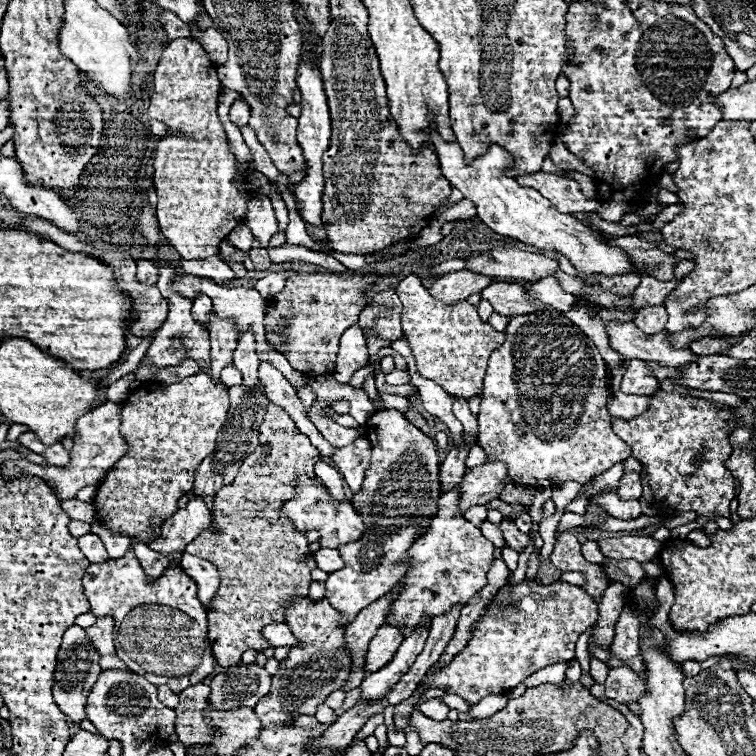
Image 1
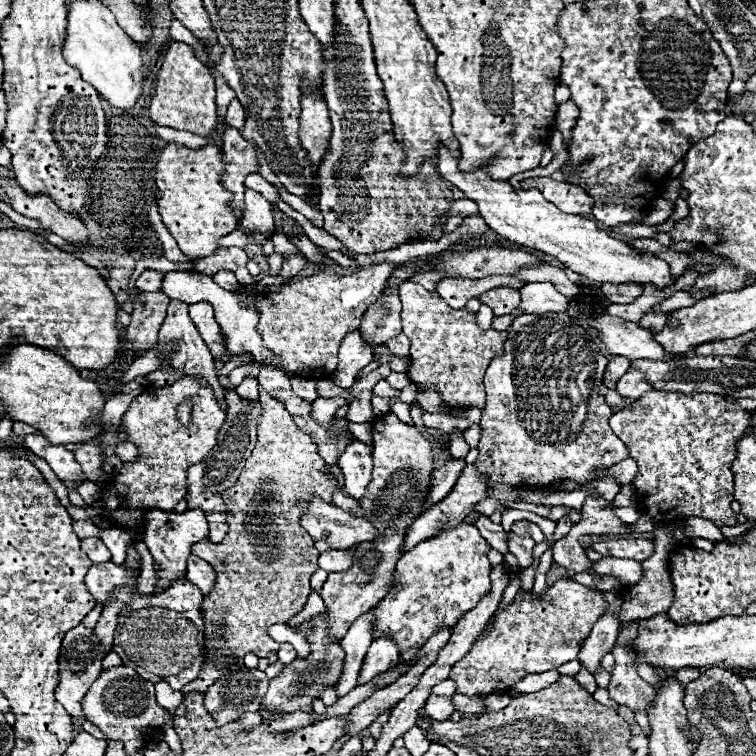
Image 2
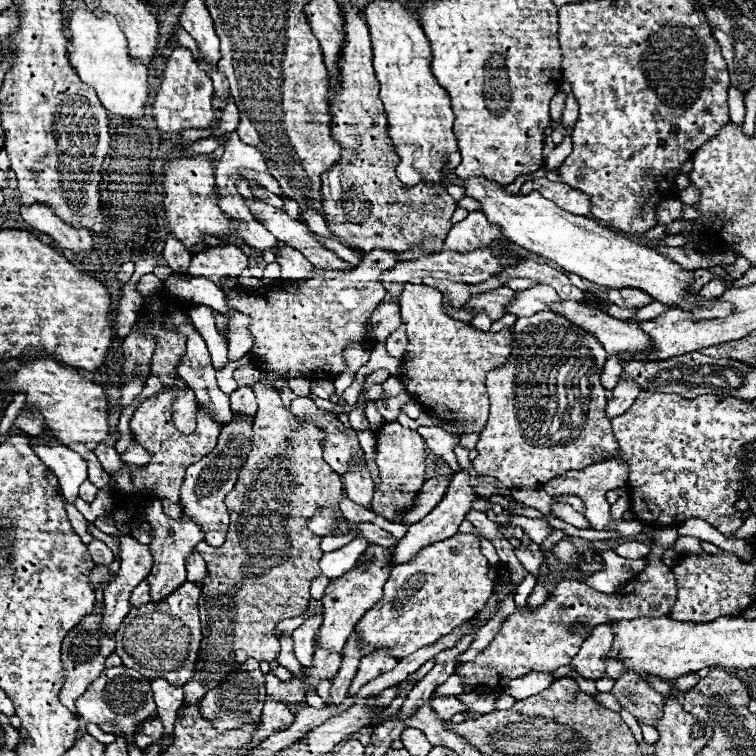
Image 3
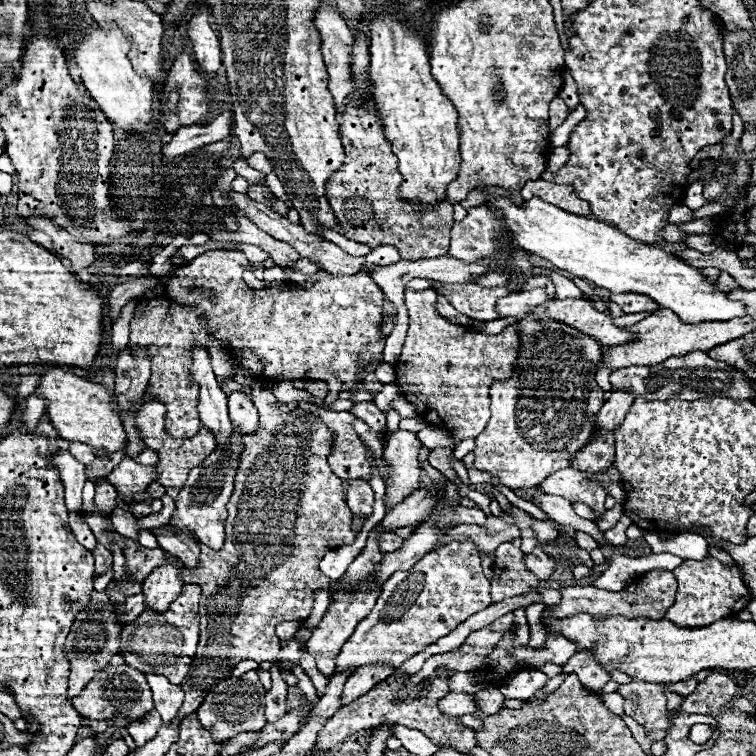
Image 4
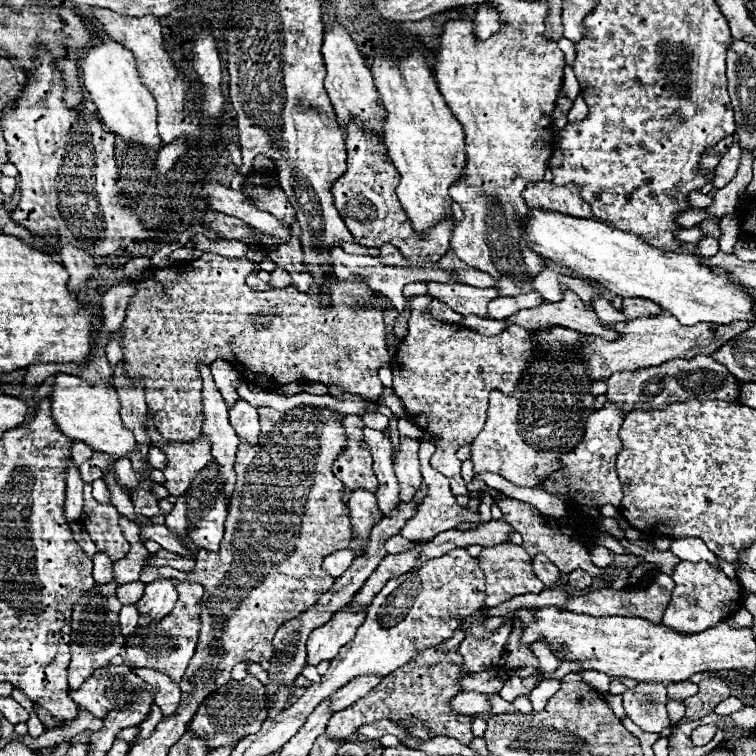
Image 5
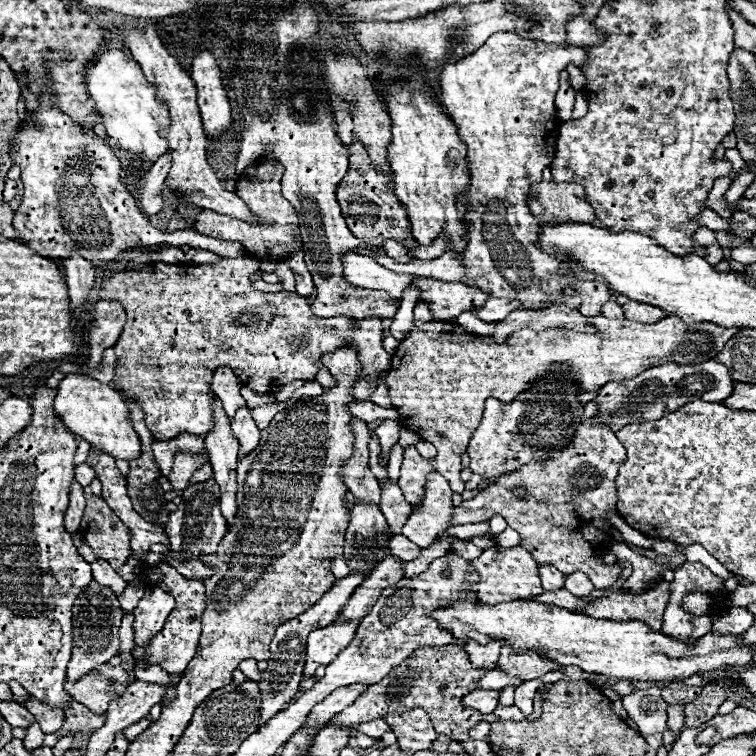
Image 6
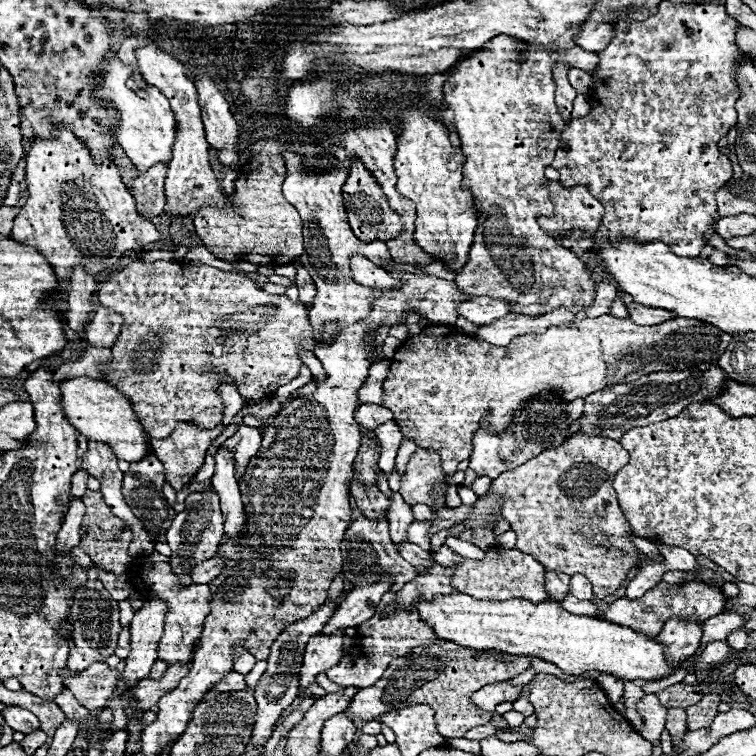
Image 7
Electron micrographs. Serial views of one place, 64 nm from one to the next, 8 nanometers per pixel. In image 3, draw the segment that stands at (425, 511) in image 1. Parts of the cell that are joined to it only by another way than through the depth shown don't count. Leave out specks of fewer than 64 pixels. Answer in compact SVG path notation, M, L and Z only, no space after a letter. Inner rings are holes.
M384 422L376 432L376 466L380 482L374 488L370 510L408 510L418 496L418 490L424 484L428 468L428 448L424 438L410 428L400 426L398 422ZM370 544L364 550L364 554L358 558L358 562L352 570L348 570L340 578L330 578L330 584L326 586L326 592L322 598L324 622L322 622L322 626L314 638L314 642L318 646L338 650L338 652L342 650L346 638L350 636L350 632L354 630L354 626L358 624L362 614L366 614L370 608L374 608L374 604L382 598L382 586L384 586L386 578L390 576L390 570L392 570L392 562L390 562L392 552L394 552L392 546L382 548L378 544Z

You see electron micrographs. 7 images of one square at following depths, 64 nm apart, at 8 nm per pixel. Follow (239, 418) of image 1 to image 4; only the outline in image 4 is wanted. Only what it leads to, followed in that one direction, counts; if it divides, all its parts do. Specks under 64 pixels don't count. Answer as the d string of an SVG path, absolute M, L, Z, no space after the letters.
M234 430L232 436L228 438L228 448L216 448L200 466L194 466L188 474L186 486L180 490L176 506L178 510L174 512L170 524L176 528L192 528L196 532L198 542L220 550L224 544L224 526L226 526L226 504L228 498L234 490L234 476L240 466L240 454L242 454L242 432Z

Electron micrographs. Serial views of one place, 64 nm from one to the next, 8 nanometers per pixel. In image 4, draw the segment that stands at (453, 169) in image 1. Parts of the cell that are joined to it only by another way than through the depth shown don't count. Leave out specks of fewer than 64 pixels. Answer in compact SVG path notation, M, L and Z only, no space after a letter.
M488 196L486 206L492 214L498 214L498 218L504 220L520 248L546 258L560 270L594 282L600 288L608 288L614 294L636 292L650 296L662 308L676 312L686 324L726 322L746 314L742 302L728 300L726 292L716 292L714 282L702 278L702 270L684 264L670 252L638 242L604 222L558 210L548 202L542 202L538 196L524 200L522 206L506 196Z

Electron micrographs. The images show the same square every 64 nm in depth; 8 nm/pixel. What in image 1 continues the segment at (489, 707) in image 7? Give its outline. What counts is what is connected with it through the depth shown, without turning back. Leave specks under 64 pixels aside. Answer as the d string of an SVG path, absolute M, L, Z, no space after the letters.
M432 698L432 700L424 702L422 706L418 706L418 710L420 710L424 716L432 718L432 720L446 720L450 708L448 708L444 702L440 702L438 698Z

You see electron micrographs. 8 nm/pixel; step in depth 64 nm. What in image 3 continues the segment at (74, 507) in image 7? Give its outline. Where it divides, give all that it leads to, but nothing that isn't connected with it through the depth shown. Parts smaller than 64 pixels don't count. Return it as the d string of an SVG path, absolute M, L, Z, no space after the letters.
M32 438L32 450L38 454L38 458L54 472L54 476L60 482L62 494L68 502L74 502L78 498L78 488L84 480L88 480L86 462L78 452L68 450L62 444L56 442L36 442Z

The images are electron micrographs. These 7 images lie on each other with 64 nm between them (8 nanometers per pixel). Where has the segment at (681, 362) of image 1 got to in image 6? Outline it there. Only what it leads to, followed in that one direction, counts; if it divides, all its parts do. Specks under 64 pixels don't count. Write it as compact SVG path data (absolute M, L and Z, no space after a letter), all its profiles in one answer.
M554 304L542 310L514 310L502 322L498 322L492 338L496 342L506 340L512 332L522 328L534 328L534 332L542 332L546 328L566 328L578 332L596 332L594 326L586 322L588 318L582 316L576 308L566 304Z

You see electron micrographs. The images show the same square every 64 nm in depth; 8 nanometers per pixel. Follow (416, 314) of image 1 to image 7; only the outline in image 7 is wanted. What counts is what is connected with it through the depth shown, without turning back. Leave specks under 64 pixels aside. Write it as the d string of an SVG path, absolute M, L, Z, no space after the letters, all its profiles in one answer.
M602 314L598 318L580 318L570 326L550 326L544 334L522 334L522 336L516 336L516 338L512 338L512 342L508 346L490 346L488 342L478 342L470 334L460 332L456 326L430 324L418 336L410 336L408 340L404 340L402 346L398 348L398 352L394 354L392 364L390 364L390 372L388 372L388 376L384 380L384 404L382 406L390 408L394 412L394 422L398 424L398 428L402 430L402 434L406 438L412 438L416 442L418 448L436 448L440 458L442 458L442 470L448 476L448 474L454 474L458 470L458 464L462 460L470 458L472 436L476 434L476 430L480 426L480 420L486 414L486 410L492 410L490 424L492 424L492 428L496 432L500 432L500 430L506 428L508 422L512 422L512 412L516 408L520 408L522 402L526 402L528 398L536 398L542 392L558 390L558 394L562 394L562 400L570 402L570 400L594 394L594 392L598 392L598 390L602 390L606 386L614 386L614 384L622 384L622 382L624 384L626 382L634 382L636 378L642 378L644 374L650 374L650 372L660 372L660 370L706 370L706 368L710 368L710 366L714 366L718 362L718 358L724 354L728 342L730 342L730 334L718 330L716 326L706 326L706 322L686 322L686 318L672 318L670 322L662 322L658 326L638 326L638 324L630 322L628 318L612 318L608 314Z

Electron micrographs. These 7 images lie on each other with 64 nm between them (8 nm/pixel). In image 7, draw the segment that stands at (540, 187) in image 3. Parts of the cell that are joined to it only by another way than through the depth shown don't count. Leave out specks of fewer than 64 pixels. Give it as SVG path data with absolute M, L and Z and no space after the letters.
M548 180L544 186L548 188L550 202L554 204L552 216L538 218L546 234L558 236L568 230L588 230L592 234L598 230L604 208L586 190L586 186L566 188L554 180Z

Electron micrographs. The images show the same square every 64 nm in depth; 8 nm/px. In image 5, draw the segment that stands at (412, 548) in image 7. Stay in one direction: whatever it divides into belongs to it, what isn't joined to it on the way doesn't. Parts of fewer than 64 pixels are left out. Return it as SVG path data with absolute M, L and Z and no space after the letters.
M396 534L394 538L388 538L388 540L384 542L384 546L386 546L386 550L388 550L390 554L400 554L400 552L406 552L406 550L408 550L410 540L406 540L406 538L402 538L400 534Z

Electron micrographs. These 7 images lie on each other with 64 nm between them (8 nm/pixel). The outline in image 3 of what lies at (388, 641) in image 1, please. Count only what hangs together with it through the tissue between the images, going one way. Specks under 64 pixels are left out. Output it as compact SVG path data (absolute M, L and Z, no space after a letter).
M380 648L380 650L376 650L376 652L372 652L372 654L364 656L364 658L360 660L358 674L354 676L352 686L350 686L350 692L348 692L348 694L356 694L364 684L368 684L370 680L378 678L380 674L384 674L384 672L392 670L396 664L398 664L398 660L396 660L396 658L392 658L390 650L386 650L386 648Z

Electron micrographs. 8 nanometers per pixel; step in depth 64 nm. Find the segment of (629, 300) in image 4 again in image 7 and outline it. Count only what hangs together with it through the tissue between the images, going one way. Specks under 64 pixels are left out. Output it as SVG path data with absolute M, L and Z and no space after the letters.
M638 302L628 304L628 318L640 326L654 326L674 316L676 314L670 314L670 310L654 310L650 306L638 306Z

